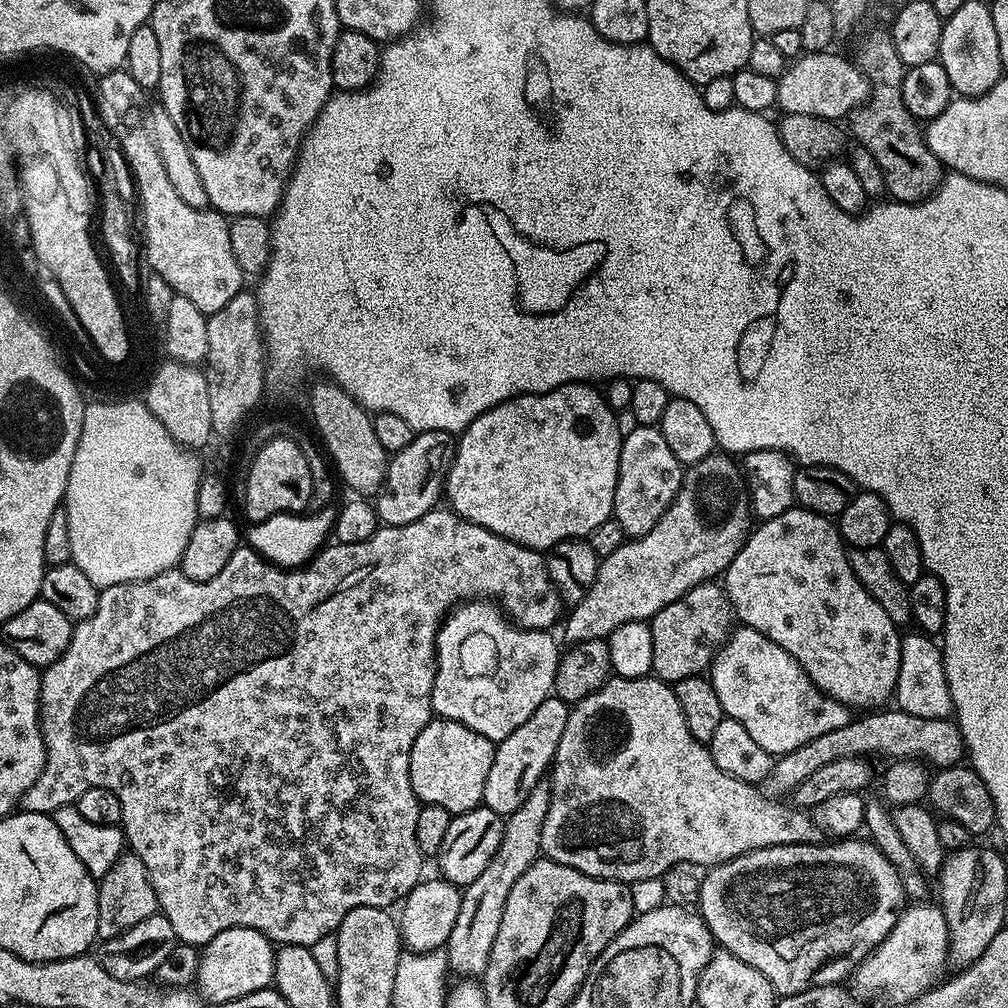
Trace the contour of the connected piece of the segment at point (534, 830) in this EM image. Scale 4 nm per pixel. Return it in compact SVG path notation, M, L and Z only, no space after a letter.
M541 782L530 790L530 798L514 810L504 821L502 842L498 846L498 854L490 858L490 866L474 878L463 889L460 898L458 918L454 922L454 930L450 930L450 938L446 945L448 950L448 966L460 978L483 977L486 966L490 962L490 950L494 946L494 938L498 938L498 926L502 926L502 910L506 910L506 898L510 898L510 889L535 860L541 859L542 822L546 822L546 810L550 810L552 789Z

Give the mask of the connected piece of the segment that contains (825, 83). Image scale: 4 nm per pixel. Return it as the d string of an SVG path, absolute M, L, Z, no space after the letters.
M834 50L823 52L810 52L793 59L785 67L776 82L776 102L781 113L790 114L814 114L818 118L826 118L833 122L840 122L840 119L851 117L852 113L862 105L867 104L870 95L868 79L862 74L860 68L856 67L851 59L838 56Z

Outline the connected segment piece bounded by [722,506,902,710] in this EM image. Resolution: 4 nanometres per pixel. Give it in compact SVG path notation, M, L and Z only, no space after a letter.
M793 506L790 510L778 514L778 518L770 518L751 529L742 550L738 550L738 554L730 562L730 566L723 572L722 587L728 596L728 601L732 603L735 619L743 627L758 630L758 634L770 638L770 642L778 642L778 646L782 646L782 650L786 650L786 654L790 654L796 659L798 666L802 666L802 670L812 679L814 686L818 686L827 696L842 702L850 710L856 710L856 708L880 710L887 705L884 704L887 700L889 702L893 699L896 690L899 662L902 661L902 650L900 649L902 632L890 618L890 614L886 614L886 610L882 610L882 606L878 606L878 602L874 602L874 598L870 598L870 594L862 586L862 582L858 582L854 570L850 570L848 553L849 549L840 539L839 527L829 517L819 516L817 512L811 512L808 508Z

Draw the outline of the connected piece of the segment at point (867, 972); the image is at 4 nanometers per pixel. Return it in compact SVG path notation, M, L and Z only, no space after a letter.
M909 903L894 922L894 930L890 930L890 934L886 934L884 941L881 944L877 944L875 950L853 970L850 977L850 991L856 999L865 1002L885 1000L888 1004L907 1006L911 1000L916 1000L924 992L929 992L931 988L941 983L942 977L945 975L944 967L949 967L950 964L950 957L948 955L948 926L947 920L944 917L943 907L930 903Z

